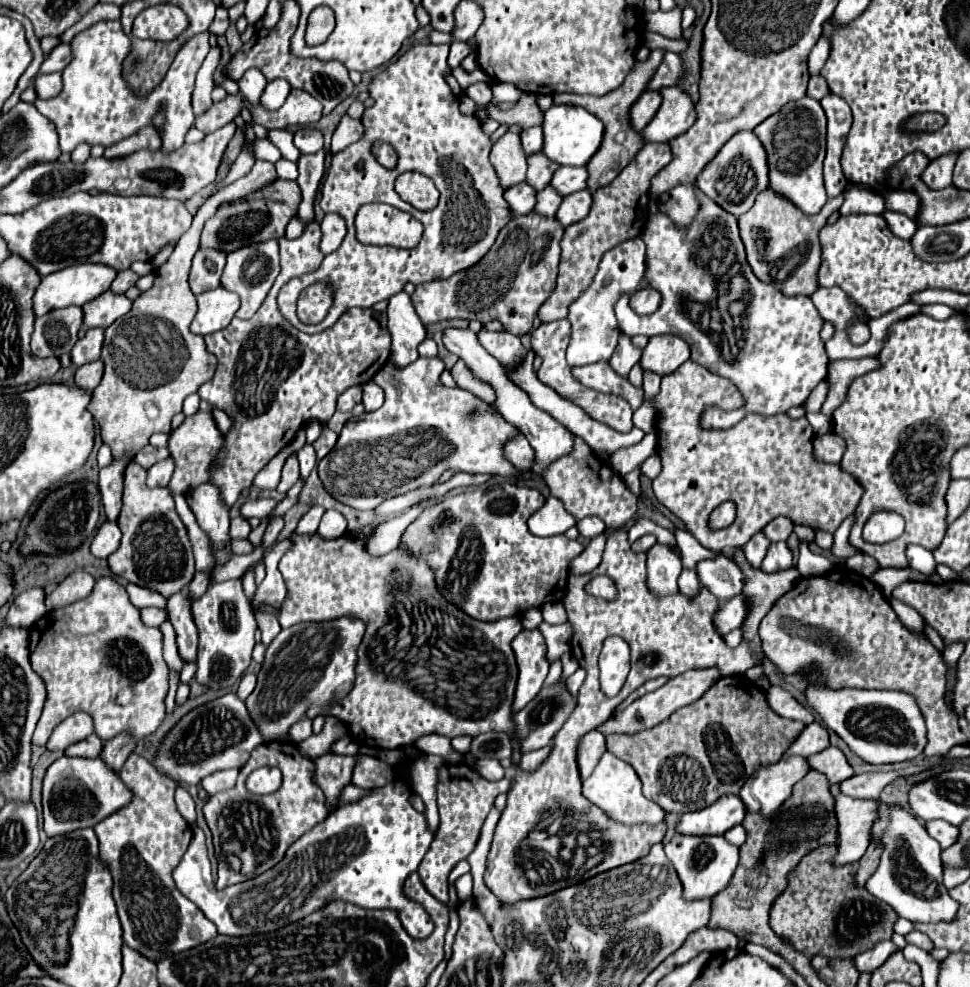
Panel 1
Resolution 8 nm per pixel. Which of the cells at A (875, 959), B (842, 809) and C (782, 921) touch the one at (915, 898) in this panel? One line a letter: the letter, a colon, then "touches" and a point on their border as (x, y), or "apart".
A: apart
B: touches (873, 821)
C: touches (882, 901)

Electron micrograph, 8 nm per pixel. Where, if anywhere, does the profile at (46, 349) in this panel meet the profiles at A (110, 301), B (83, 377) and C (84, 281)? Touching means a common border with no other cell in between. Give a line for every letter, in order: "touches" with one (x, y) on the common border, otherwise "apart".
A: touches (82, 317)
B: apart
C: touches (58, 308)

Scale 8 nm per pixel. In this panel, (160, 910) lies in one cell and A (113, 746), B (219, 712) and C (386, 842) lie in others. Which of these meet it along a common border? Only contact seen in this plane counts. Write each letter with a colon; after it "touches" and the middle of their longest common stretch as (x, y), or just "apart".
A: touches (125, 761)
B: touches (163, 772)
C: touches (184, 894)

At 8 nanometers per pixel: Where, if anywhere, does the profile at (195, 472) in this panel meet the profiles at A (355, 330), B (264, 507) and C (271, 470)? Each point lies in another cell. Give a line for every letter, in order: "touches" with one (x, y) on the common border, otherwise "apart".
A: touches (215, 457)
B: apart
C: apart

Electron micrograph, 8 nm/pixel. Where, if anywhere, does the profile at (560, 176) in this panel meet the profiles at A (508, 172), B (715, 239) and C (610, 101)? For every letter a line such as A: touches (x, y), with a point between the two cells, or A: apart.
A: apart
B: apart
C: touches (588, 176)

